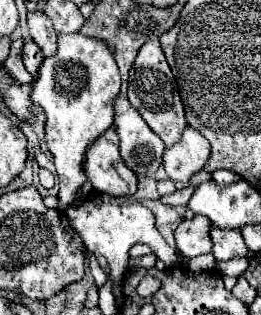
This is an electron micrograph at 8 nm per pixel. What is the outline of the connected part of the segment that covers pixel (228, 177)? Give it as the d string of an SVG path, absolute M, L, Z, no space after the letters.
M215 170L215 172L211 174L211 178L213 178L215 182L219 182L219 184L225 184L225 186L241 180L239 174L235 174L235 172L231 172L231 170Z

